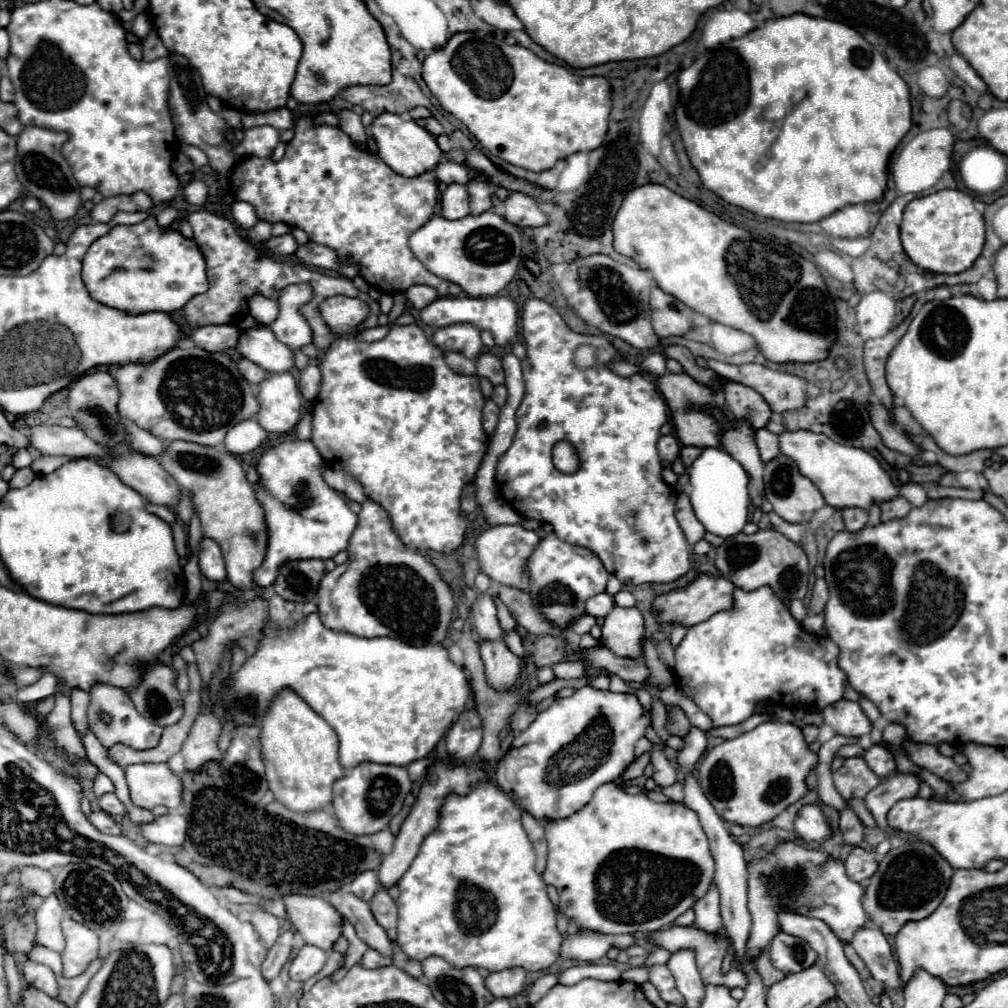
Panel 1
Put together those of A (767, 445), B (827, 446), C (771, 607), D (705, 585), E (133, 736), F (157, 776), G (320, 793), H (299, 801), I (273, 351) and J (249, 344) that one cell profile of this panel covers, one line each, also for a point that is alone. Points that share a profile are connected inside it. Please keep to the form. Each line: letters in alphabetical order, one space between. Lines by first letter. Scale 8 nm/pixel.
A
B
C
D
E
F
G H
I J

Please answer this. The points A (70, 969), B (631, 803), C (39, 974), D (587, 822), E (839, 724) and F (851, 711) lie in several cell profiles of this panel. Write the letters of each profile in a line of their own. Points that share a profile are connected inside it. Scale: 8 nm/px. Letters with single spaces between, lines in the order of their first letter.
A
B D
C
E F

